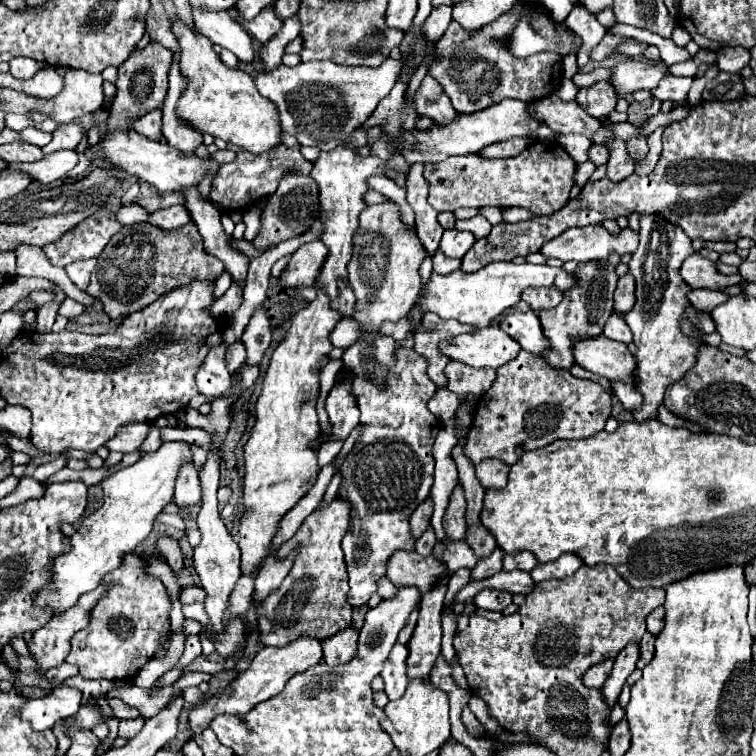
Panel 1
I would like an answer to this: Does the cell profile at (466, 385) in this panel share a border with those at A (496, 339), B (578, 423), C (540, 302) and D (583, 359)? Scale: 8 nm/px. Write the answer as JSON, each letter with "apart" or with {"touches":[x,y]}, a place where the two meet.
{"A":{"touches":[470,365]},"B":{"touches":[491,385]},"C":"apart","D":"apart"}

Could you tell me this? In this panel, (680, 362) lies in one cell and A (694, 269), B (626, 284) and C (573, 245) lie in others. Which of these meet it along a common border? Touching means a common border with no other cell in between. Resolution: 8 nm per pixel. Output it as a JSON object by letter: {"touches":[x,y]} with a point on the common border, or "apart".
{"A":{"touches":[680,272]},"B":{"touches":[635,292]},"C":{"touches":[638,243]}}

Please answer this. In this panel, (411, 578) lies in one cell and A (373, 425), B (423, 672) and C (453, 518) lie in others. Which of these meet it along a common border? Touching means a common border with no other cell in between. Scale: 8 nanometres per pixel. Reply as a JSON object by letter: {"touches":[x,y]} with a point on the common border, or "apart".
{"A":{"touches":[392,555]},"B":{"touches":[433,585]},"C":"apart"}

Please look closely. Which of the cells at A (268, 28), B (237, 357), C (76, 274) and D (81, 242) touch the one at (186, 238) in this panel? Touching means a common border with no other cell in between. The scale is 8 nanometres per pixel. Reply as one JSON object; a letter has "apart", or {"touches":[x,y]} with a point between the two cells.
{"A":"apart","B":"apart","C":{"touches":[90,274]},"D":{"touches":[110,239]}}

